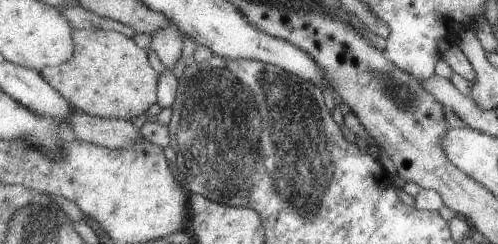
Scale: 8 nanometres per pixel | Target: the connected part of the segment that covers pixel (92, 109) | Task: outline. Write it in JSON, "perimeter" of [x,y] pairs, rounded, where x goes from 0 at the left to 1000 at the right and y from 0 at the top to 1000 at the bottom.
{"perimeter":[[[151,119],[149,176],[153,176],[153,209],[145,242],[124,266],[92,275],[84,303],[92,332],[100,336],[124,398],[137,406],[153,451],[187,475],[257,492],[293,463],[317,414],[321,307],[305,275],[293,201],[277,193],[265,156],[241,131],[207,119]]]}

